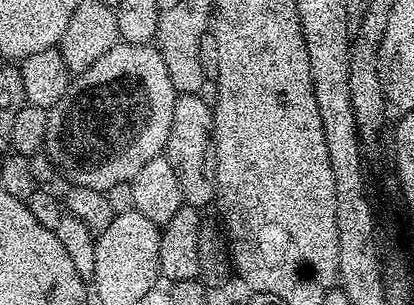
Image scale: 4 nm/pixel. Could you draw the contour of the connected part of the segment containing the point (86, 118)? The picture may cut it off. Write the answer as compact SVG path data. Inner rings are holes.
M120 42L114 48L110 48L110 52L106 52L106 56L101 56L95 64L90 64L90 68L86 68L86 72L75 75L68 83L66 96L62 96L62 100L58 100L58 104L54 104L48 110L48 127L46 128L46 144L43 153L50 156L53 167L59 173L61 170L69 178L72 186L85 186L105 191L114 188L114 184L119 182L131 182L134 176L138 176L138 171L143 166L150 164L150 160L159 158L165 153L170 136L170 120L174 120L176 95L174 84L170 84L170 72L166 72L166 64L155 45L135 46L129 42Z

